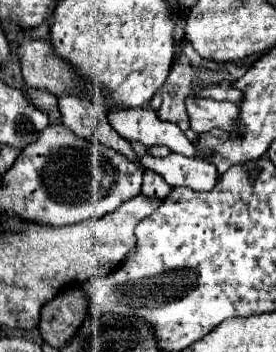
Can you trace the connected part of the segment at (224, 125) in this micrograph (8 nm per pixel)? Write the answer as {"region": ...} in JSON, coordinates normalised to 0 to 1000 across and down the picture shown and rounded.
{"region":[[[678,276],[670,304],[685,321],[692,366],[707,378],[743,378],[757,366],[815,366],[844,372],[844,349],[859,344],[859,298],[837,287],[772,287],[728,276]]]}

